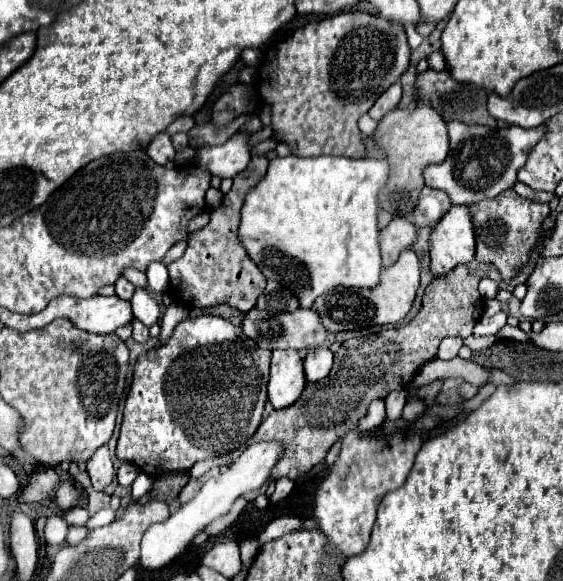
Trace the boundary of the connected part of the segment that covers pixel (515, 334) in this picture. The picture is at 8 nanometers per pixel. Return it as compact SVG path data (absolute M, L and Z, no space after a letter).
M506 324L502 330L498 330L496 336L498 336L498 338L514 338L514 340L522 340L522 342L526 340L526 338L524 338L526 332L522 332L518 326L508 326L508 324Z

